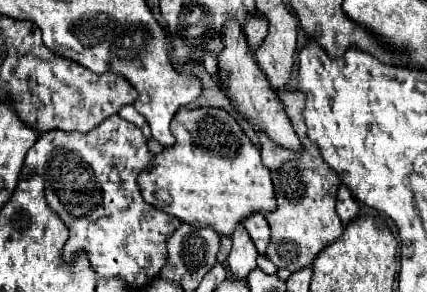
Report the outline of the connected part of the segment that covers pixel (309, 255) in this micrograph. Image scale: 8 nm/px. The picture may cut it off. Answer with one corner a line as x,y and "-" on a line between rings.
280,90
278,94
282,102
286,104
286,112
304,144
302,154
292,152
292,164
268,164
272,172
272,184
276,190
276,210
264,214
270,230
272,230
272,242
268,244
266,258
274,262
278,268
288,268
294,272
296,268
310,266
314,256
334,240
338,240
344,232
344,224
338,218
334,204
336,204
336,188
340,186
338,174
322,160
318,148
306,138
306,124
302,120
302,108
304,108
304,94
302,92
290,92

